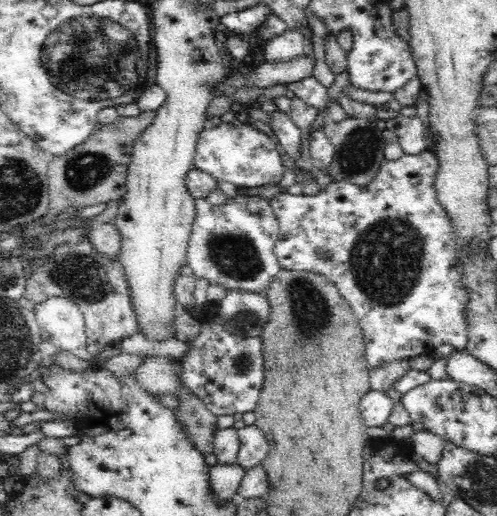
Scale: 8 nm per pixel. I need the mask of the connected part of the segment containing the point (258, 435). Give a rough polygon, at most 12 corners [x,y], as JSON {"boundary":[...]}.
{"boundary":[[256,426],[238,429],[237,462],[245,470],[261,463],[269,452]]}

